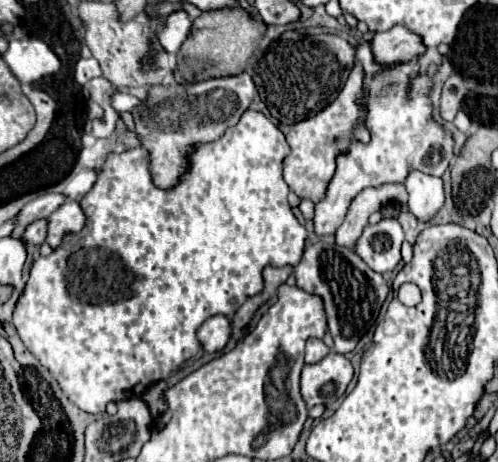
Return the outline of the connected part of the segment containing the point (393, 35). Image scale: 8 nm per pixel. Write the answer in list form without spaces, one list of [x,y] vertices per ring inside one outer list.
[[[394,26],[386,32],[378,32],[372,38],[372,52],[376,62],[380,64],[394,64],[404,62],[414,54],[424,52],[426,46],[422,44],[422,36],[410,32],[406,26]]]

